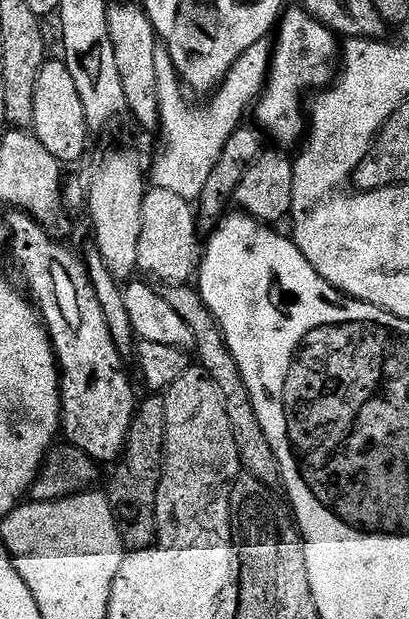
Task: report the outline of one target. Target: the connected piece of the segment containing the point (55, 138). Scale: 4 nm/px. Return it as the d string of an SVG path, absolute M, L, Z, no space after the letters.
M46 60L39 71L39 83L35 87L35 119L32 132L55 155L55 159L62 163L77 161L89 149L89 128L87 111L84 110L84 101L75 85L71 71L67 71L64 60Z

